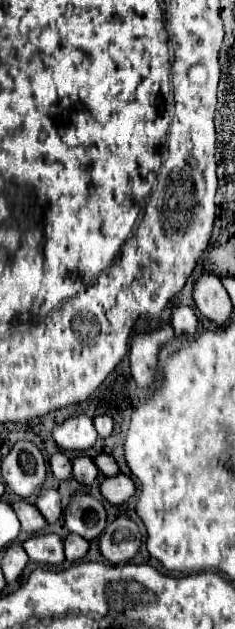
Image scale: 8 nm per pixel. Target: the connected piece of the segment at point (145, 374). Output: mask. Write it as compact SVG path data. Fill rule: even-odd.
M169 323L149 331L137 333L131 339L129 361L131 361L131 375L139 387L149 387L155 381L155 367L157 367L157 353L159 347L173 339L173 329Z

